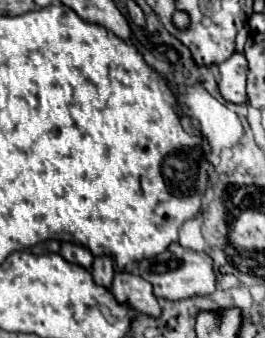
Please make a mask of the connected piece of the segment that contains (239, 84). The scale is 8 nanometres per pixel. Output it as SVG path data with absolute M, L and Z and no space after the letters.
M234 53L230 59L218 65L220 67L220 95L228 103L244 105L246 103L246 73L248 73L248 61L244 55Z

